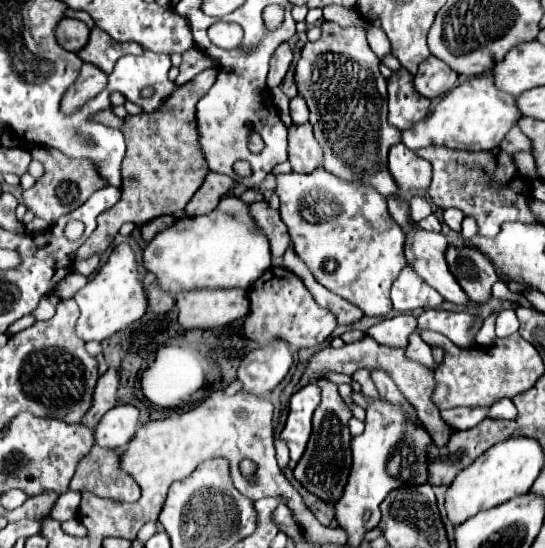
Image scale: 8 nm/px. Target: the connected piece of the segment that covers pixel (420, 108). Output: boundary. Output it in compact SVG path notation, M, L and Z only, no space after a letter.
M401 67L399 71L391 73L387 79L387 93L389 93L389 125L397 127L399 131L411 127L419 119L429 115L431 101L419 95L411 83L411 73Z

